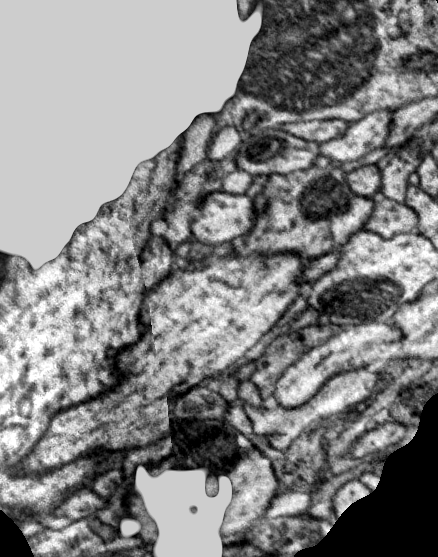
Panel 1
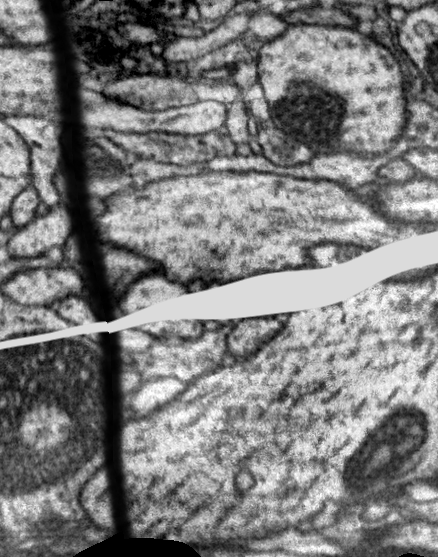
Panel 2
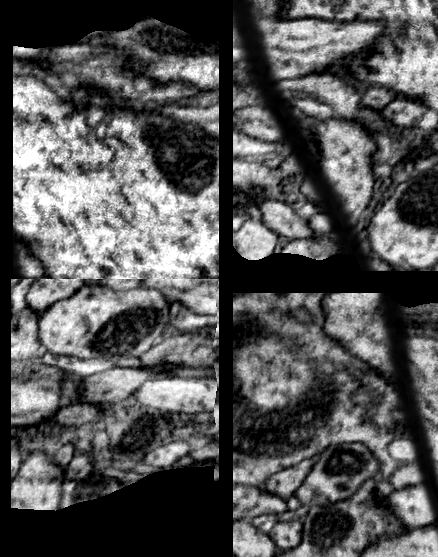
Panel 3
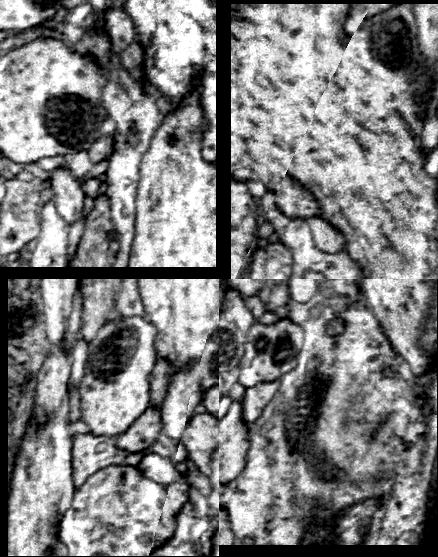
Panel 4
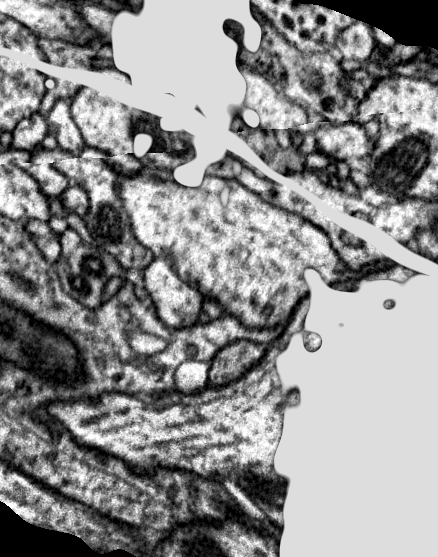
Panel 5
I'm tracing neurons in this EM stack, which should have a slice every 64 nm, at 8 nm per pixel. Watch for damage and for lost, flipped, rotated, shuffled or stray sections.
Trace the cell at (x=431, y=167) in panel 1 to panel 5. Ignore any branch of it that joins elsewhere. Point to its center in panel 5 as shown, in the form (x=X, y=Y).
(x=29, y=133)

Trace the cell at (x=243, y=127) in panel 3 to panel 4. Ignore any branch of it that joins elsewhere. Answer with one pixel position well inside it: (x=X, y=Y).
(x=69, y=197)

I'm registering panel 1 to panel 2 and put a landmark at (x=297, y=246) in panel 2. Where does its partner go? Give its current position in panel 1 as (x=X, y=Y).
(x=149, y=362)

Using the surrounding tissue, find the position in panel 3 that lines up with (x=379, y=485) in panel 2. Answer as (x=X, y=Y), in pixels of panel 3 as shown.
(x=177, y=115)

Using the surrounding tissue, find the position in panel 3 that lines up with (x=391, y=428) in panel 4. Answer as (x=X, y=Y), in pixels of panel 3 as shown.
(x=269, y=347)

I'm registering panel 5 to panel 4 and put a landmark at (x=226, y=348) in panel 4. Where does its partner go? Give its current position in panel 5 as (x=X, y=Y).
(x=107, y=234)

